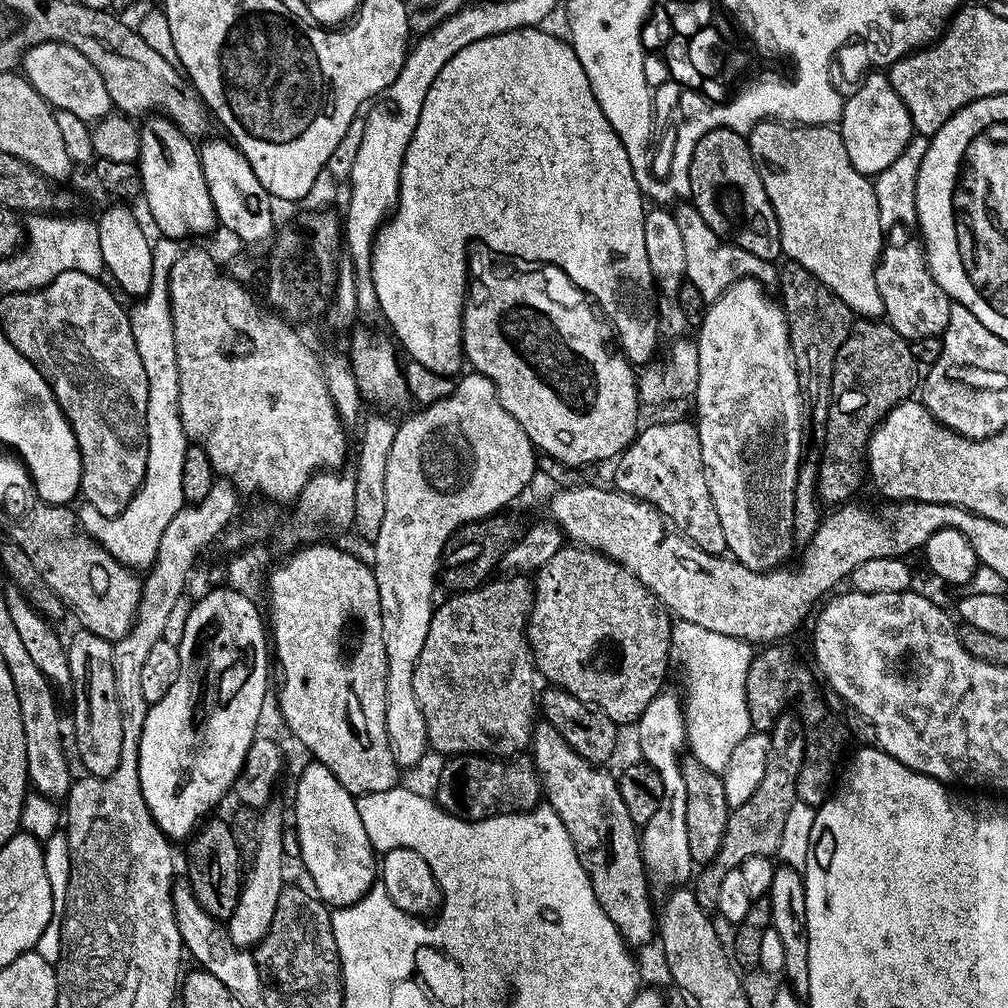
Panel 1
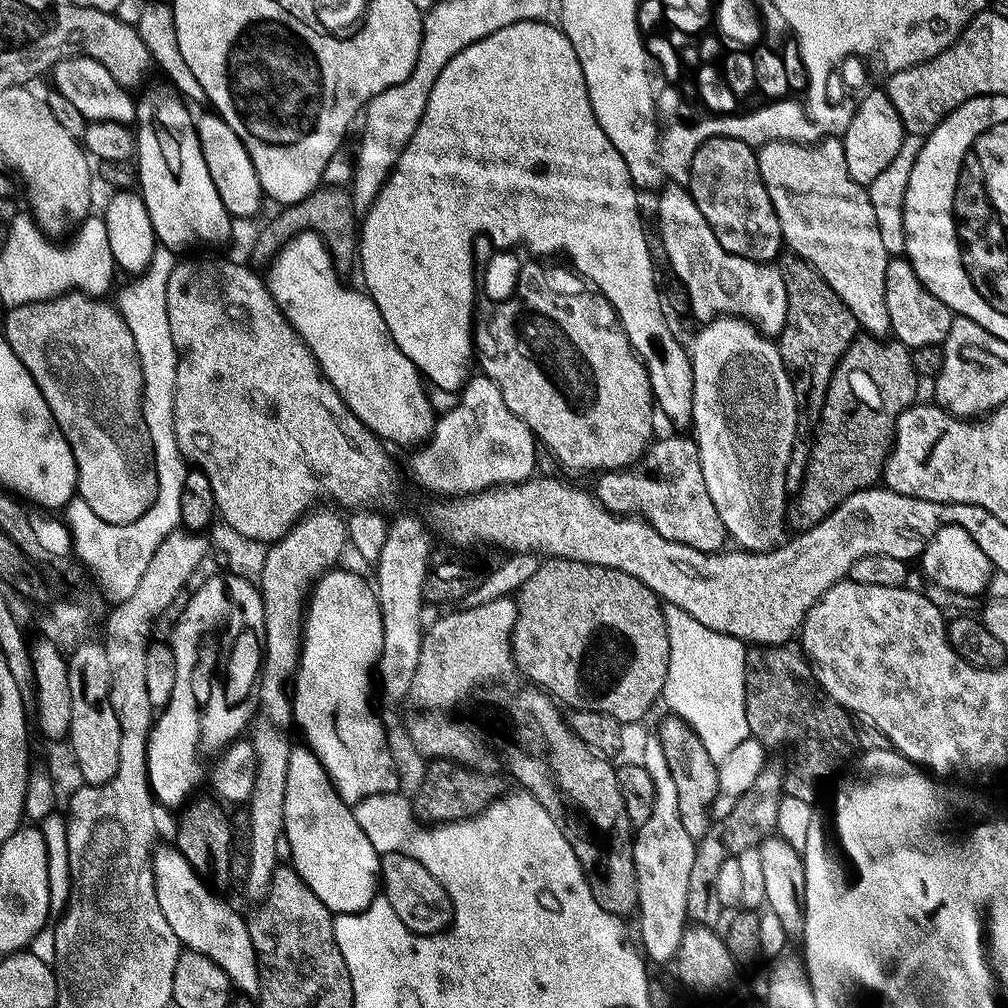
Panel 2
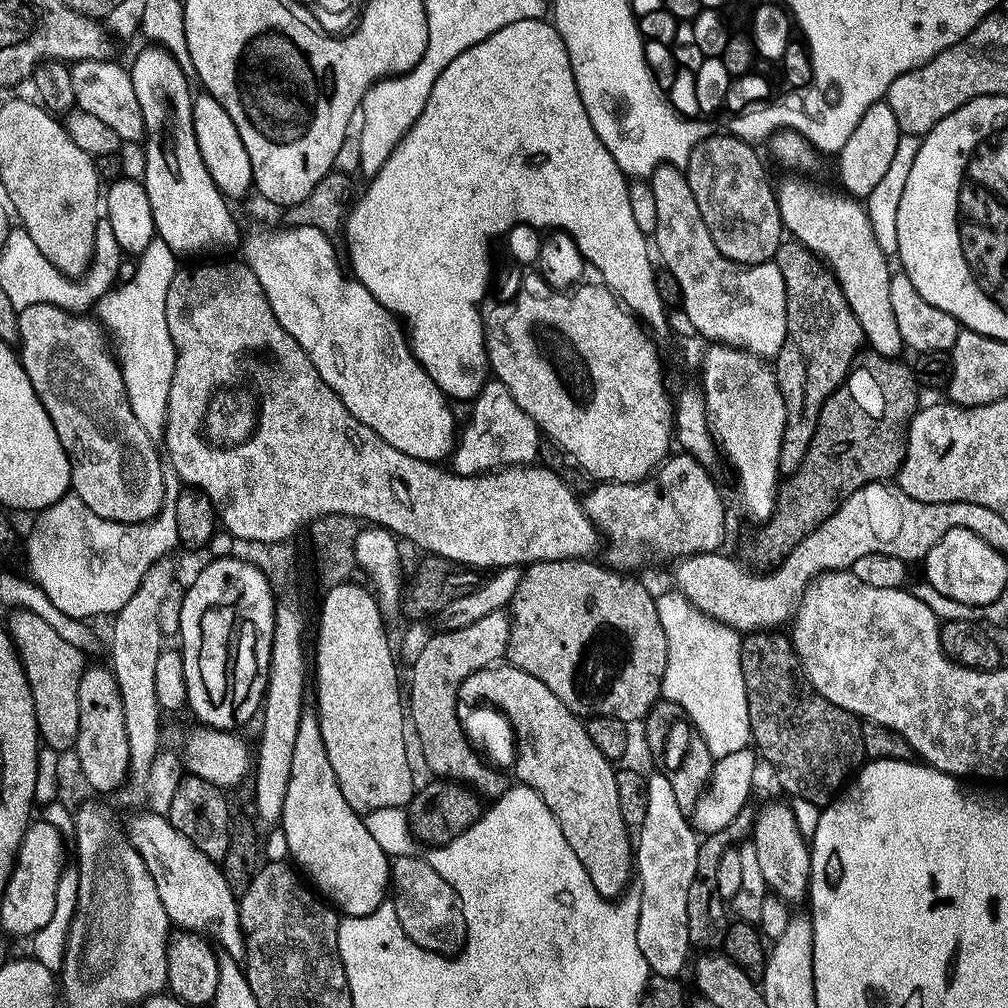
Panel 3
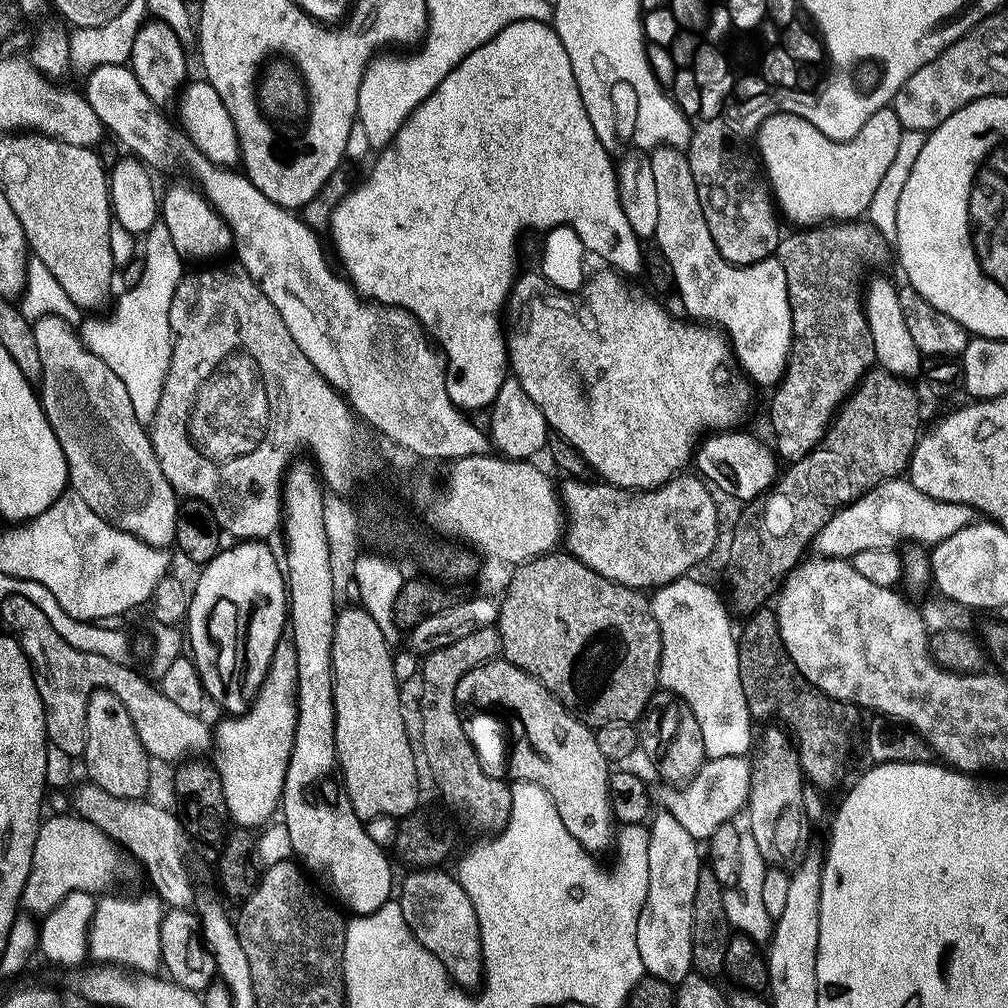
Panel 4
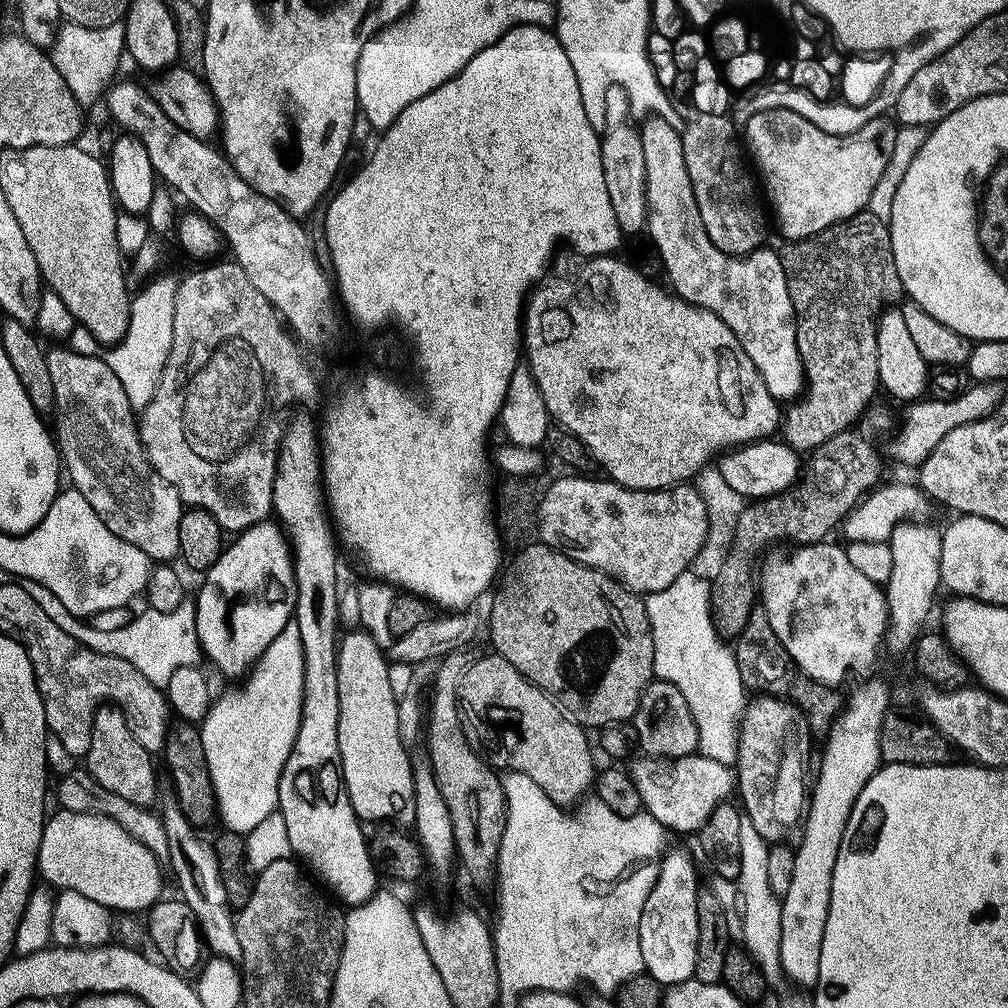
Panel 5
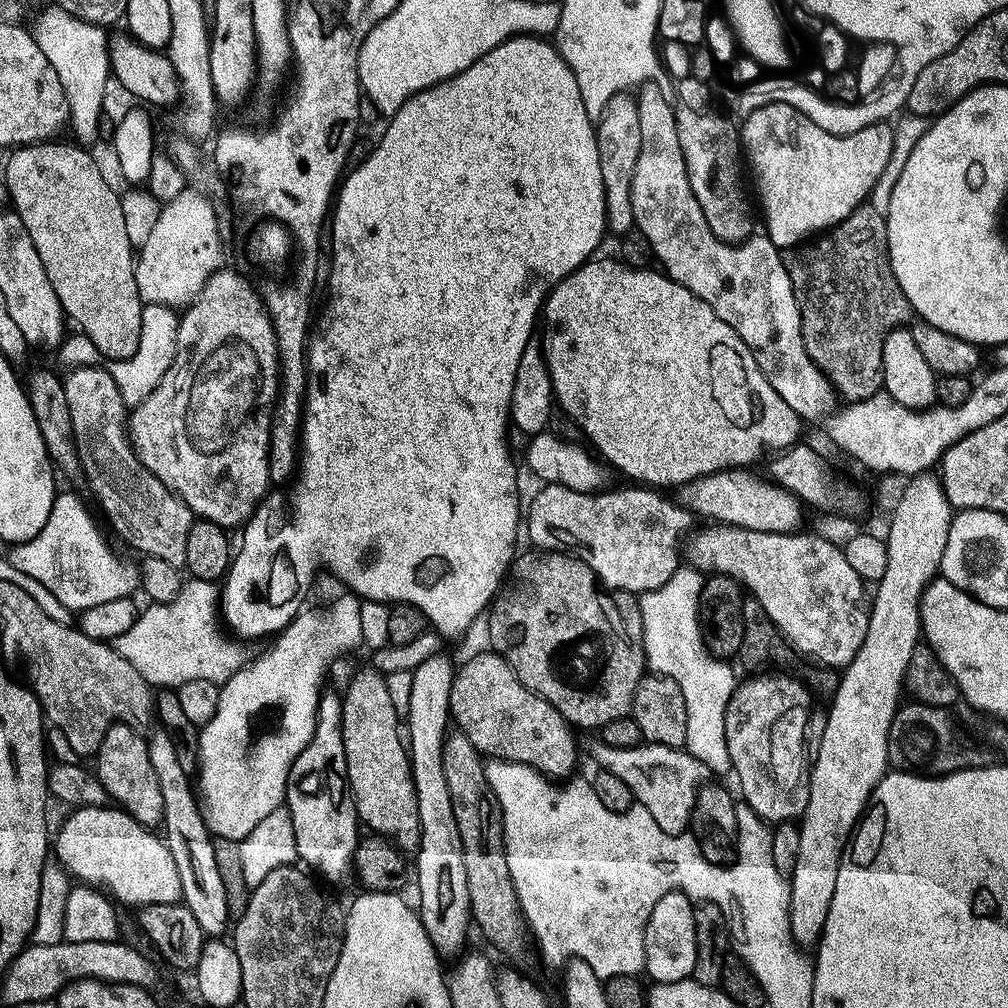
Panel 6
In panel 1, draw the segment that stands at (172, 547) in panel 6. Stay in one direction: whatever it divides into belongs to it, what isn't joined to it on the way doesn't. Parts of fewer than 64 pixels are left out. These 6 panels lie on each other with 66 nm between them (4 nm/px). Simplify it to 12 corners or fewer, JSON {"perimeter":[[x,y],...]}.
{"perimeter":[[90,274],[7,297],[2,335],[78,442],[79,495],[126,510],[148,461],[129,309]]}

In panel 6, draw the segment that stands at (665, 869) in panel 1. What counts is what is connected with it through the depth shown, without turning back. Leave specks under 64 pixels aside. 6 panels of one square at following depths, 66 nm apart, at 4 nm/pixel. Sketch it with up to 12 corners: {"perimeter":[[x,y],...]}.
{"perimeter":[[668,892],[650,910],[644,966],[658,984],[696,961],[694,901]]}

